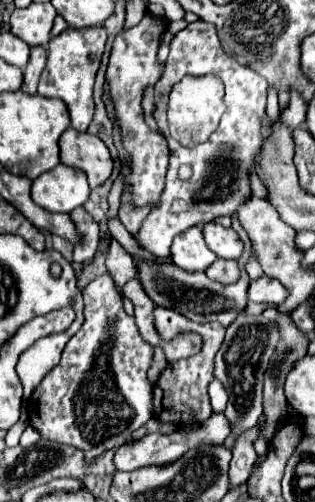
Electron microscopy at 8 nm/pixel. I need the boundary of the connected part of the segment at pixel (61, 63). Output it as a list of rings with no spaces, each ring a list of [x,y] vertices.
[[[68,27],[58,37],[50,39],[48,45],[48,63],[42,71],[38,93],[42,97],[58,97],[68,105],[72,127],[76,131],[86,131],[92,115],[94,115],[94,101],[92,101],[92,87],[94,77],[100,67],[100,59],[104,53],[106,31],[104,27],[88,27],[88,29],[72,29]]]

